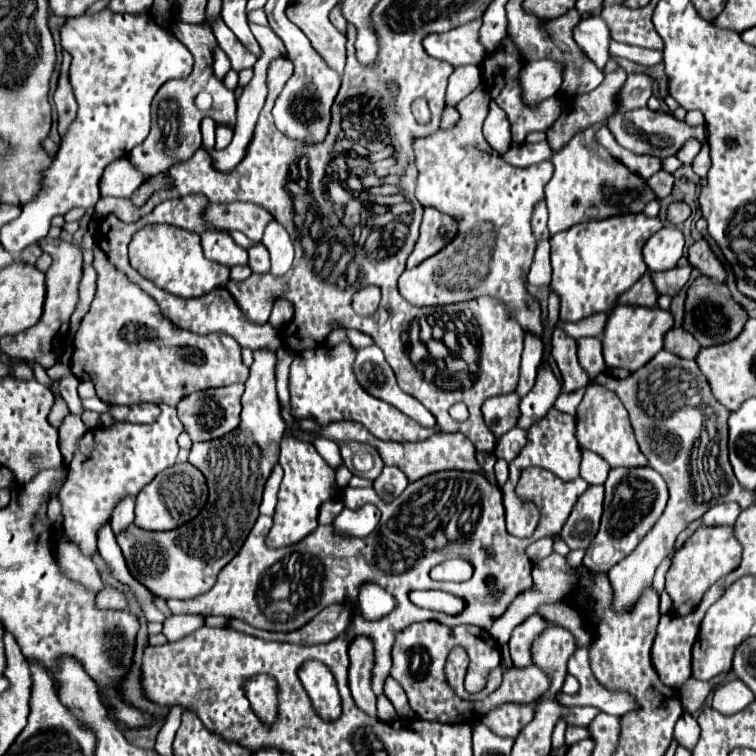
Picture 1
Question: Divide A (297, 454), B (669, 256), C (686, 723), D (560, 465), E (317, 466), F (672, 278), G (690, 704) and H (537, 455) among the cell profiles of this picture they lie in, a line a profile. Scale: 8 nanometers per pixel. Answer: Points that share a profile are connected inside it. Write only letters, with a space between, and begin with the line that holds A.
A E
B
C
D H
F
G

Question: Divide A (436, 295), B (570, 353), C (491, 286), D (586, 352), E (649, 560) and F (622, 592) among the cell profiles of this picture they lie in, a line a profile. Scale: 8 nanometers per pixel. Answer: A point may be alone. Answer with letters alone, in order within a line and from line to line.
A C
B
D
E F

